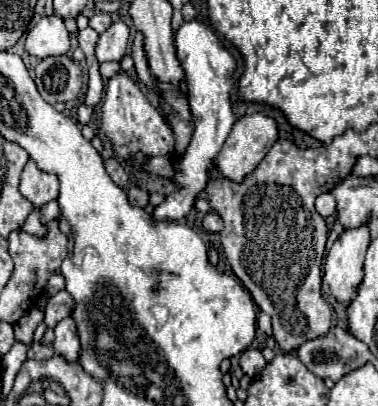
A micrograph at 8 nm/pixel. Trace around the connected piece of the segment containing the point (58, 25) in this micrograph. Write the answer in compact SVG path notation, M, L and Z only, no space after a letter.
M44 16L26 36L26 52L38 58L62 56L70 50L70 34L60 16Z

